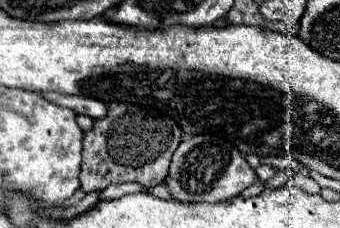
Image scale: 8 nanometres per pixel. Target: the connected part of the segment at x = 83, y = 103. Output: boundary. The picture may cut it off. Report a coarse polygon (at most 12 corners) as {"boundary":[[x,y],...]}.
{"boundary":[[43,92],[47,100],[77,114],[103,118],[107,106],[97,98]]}

